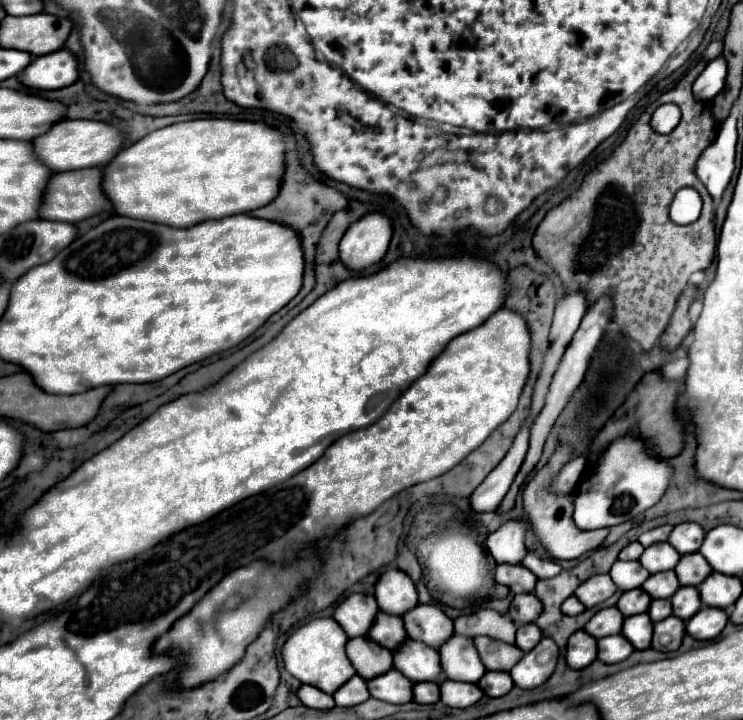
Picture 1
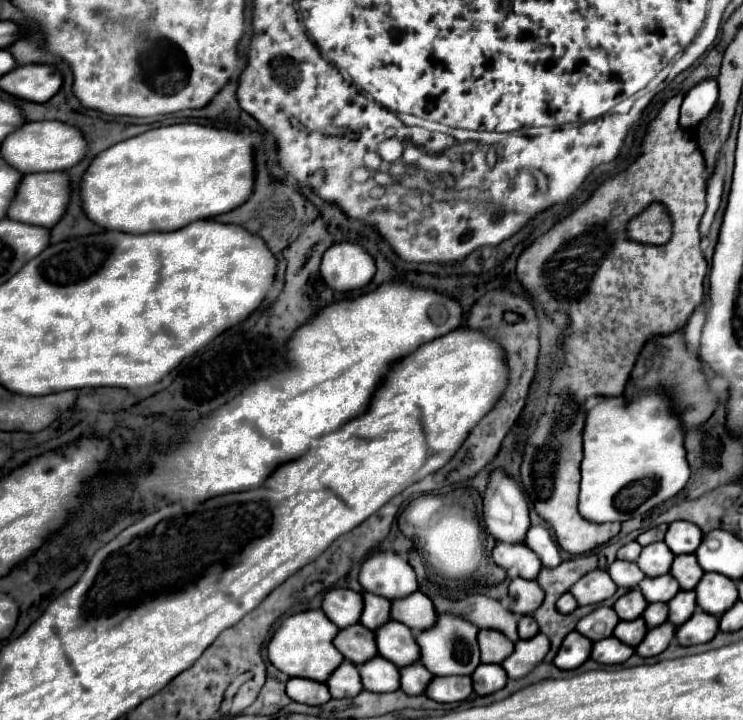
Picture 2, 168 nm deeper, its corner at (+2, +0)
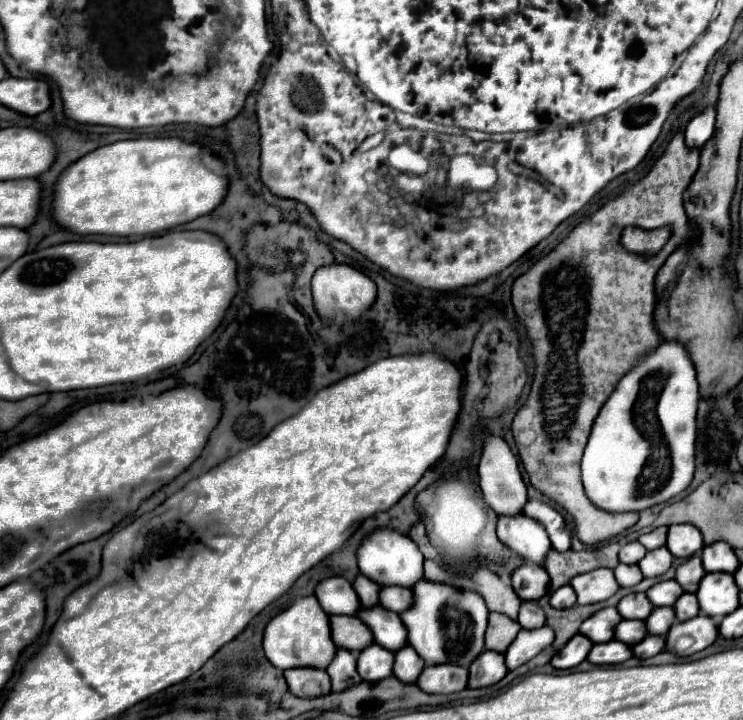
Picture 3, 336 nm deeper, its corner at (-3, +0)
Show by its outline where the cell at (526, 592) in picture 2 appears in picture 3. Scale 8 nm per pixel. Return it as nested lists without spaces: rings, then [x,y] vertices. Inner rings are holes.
[[[522,564],[512,574],[512,588],[522,602],[538,602],[550,586],[548,572],[540,566]]]

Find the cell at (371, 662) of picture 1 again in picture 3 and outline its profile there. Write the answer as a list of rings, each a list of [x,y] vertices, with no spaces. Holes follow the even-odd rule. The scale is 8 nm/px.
[[[330,616],[330,626],[332,626],[332,640],[338,648],[358,654],[370,644],[374,644],[370,628],[356,616],[340,616],[340,618]]]

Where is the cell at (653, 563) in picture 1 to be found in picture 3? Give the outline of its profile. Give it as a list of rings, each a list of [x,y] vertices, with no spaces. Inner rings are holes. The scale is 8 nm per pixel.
[[[662,546],[662,548],[656,548],[656,550],[648,552],[648,554],[638,562],[638,566],[640,566],[640,570],[642,570],[642,574],[644,574],[646,578],[656,578],[656,576],[666,574],[666,572],[670,570],[672,562],[674,562],[672,552],[670,552],[666,546]]]

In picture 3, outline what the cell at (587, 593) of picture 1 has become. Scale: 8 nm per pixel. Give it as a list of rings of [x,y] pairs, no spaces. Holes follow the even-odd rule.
[[[596,568],[592,572],[580,574],[580,576],[572,578],[570,586],[576,590],[578,604],[582,604],[582,606],[604,602],[610,596],[614,596],[620,588],[620,584],[616,582],[614,572],[610,568]]]

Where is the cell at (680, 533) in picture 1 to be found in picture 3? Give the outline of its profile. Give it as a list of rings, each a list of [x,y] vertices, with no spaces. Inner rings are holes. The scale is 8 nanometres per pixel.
[[[676,524],[668,528],[668,542],[666,548],[676,558],[690,558],[704,548],[704,538],[700,530],[692,524]]]

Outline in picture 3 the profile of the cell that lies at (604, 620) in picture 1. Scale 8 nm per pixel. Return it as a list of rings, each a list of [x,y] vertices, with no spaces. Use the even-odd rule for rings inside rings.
[[[604,608],[582,622],[580,634],[588,636],[596,644],[598,642],[610,642],[614,638],[614,630],[616,630],[620,620],[622,620],[622,616],[616,608]]]

